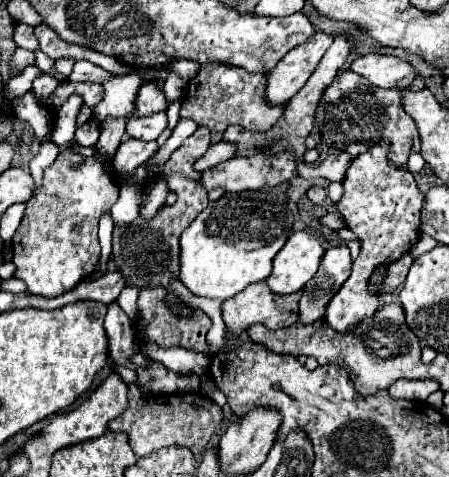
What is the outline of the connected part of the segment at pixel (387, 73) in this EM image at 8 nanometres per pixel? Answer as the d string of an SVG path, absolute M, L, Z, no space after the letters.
M378 52L358 56L350 64L350 70L368 78L378 88L406 88L412 84L416 74L416 70L408 62Z

